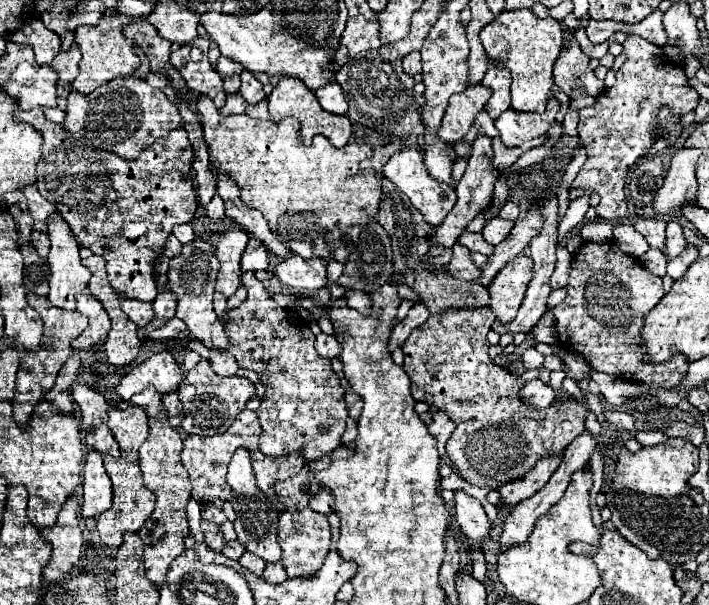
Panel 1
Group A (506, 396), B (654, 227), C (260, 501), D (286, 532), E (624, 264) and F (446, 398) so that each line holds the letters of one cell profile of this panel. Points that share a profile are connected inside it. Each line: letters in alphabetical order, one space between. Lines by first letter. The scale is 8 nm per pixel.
A F
B
C
D
E

